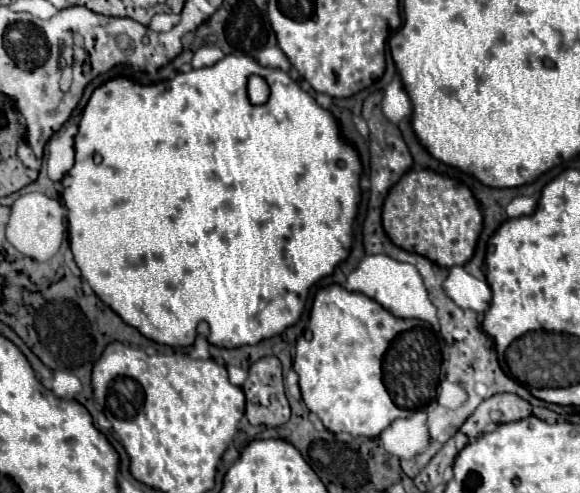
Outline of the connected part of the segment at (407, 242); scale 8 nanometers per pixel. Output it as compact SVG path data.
M427 169L405 173L399 179L399 183L391 187L391 191L383 203L381 217L383 217L383 229L385 229L387 237L397 247L401 247L409 253L423 255L423 257L431 259L433 263L437 263L439 267L465 265L473 257L475 243L477 243L477 237L481 233L481 225L483 225L483 215L481 215L479 205L477 205L473 193L469 191L469 187L465 187L463 183L457 183L445 175L439 175L435 171L427 171Z

